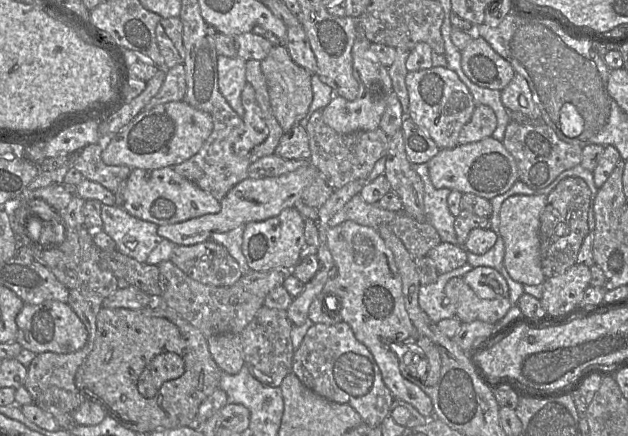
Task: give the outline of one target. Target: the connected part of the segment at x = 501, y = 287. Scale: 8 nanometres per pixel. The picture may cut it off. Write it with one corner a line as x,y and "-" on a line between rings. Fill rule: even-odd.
473,267
463,276
463,280
482,299
506,298
509,296
506,280
494,268

